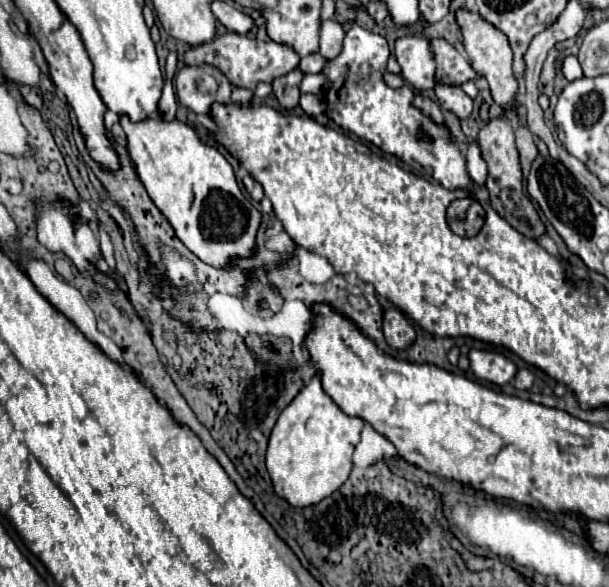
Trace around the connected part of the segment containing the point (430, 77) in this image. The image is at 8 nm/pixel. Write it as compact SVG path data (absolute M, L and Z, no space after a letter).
M410 34L396 40L394 46L396 60L402 66L402 76L418 90L428 90L436 86L434 80L434 56L430 52L430 44L420 34Z

